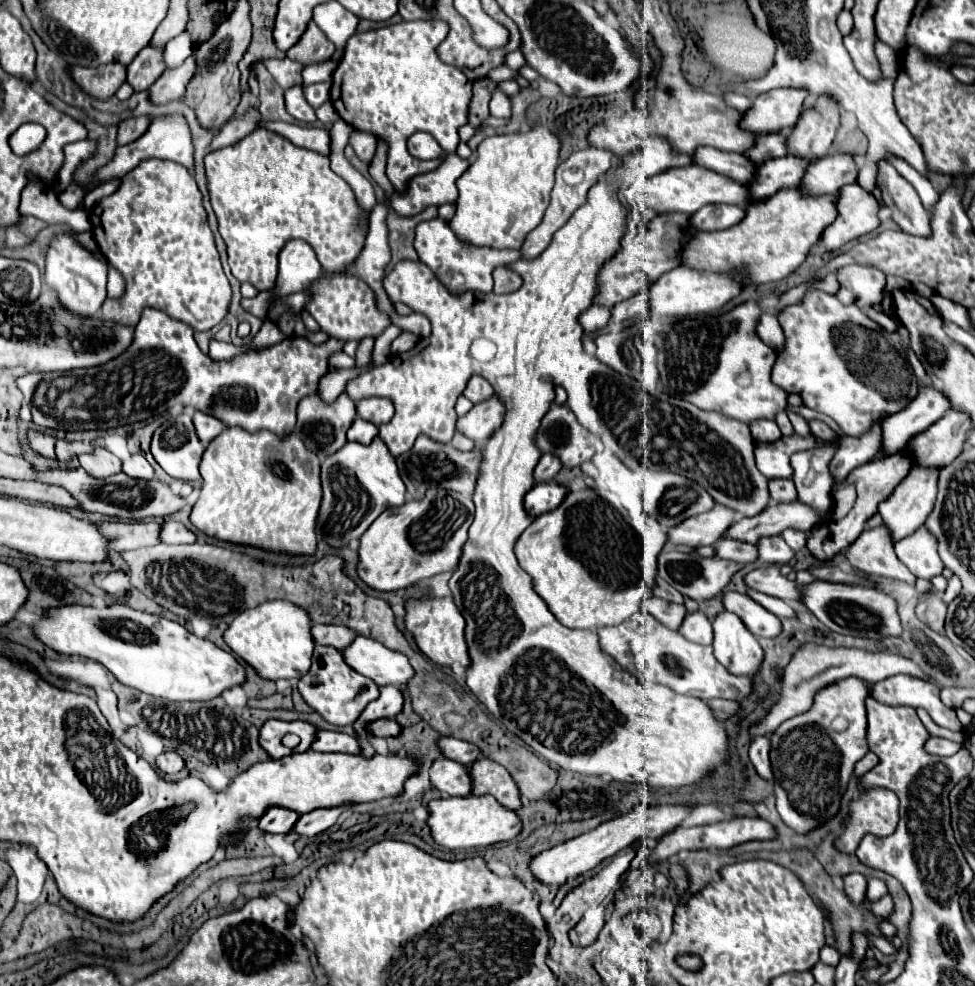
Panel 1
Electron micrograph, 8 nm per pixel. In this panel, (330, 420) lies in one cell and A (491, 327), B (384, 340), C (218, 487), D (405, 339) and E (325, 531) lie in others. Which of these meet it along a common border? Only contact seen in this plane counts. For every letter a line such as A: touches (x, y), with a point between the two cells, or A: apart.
A: touches (350, 398)
B: apart
C: touches (306, 446)
D: apart
E: touches (334, 452)

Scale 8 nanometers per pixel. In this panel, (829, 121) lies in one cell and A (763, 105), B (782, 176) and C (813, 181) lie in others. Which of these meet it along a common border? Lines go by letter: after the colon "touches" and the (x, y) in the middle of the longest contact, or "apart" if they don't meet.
A: touches (800, 116)
B: touches (800, 156)
C: touches (820, 157)

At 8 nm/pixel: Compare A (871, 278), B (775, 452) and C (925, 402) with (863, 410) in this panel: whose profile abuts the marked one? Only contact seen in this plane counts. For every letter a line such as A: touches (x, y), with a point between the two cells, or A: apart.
A: touches (849, 304)
B: apart
C: touches (903, 407)

